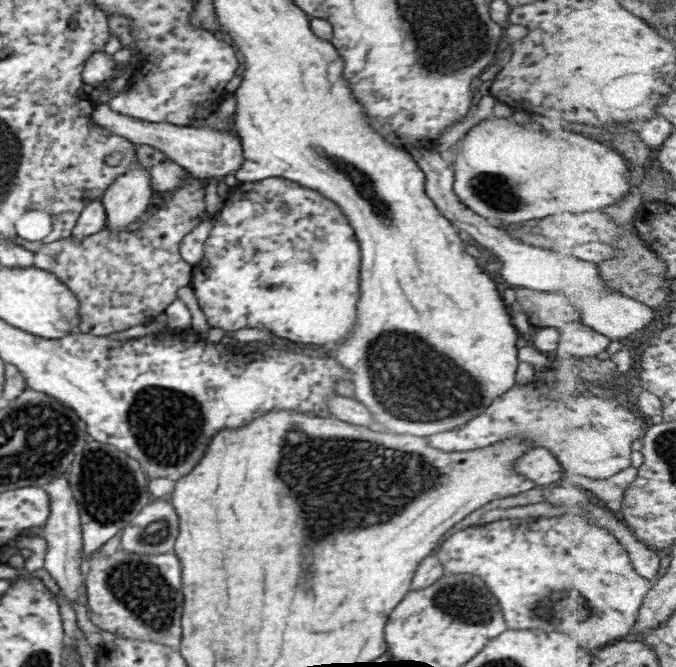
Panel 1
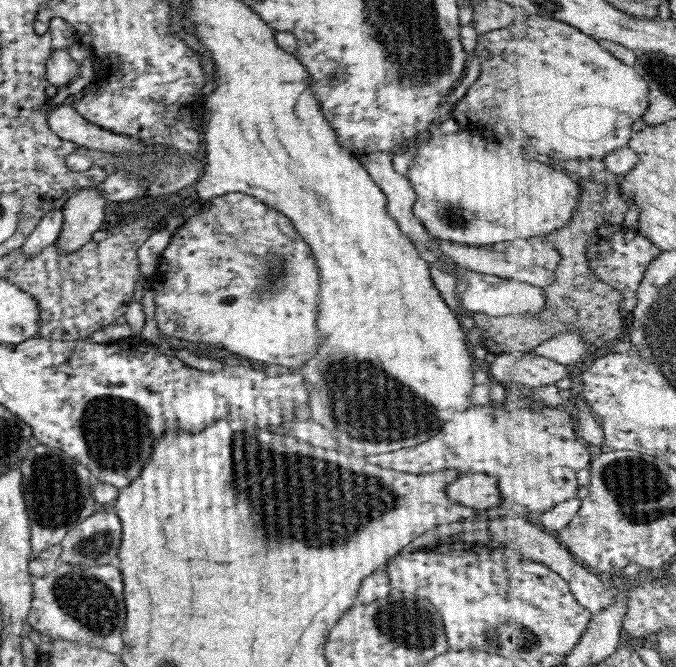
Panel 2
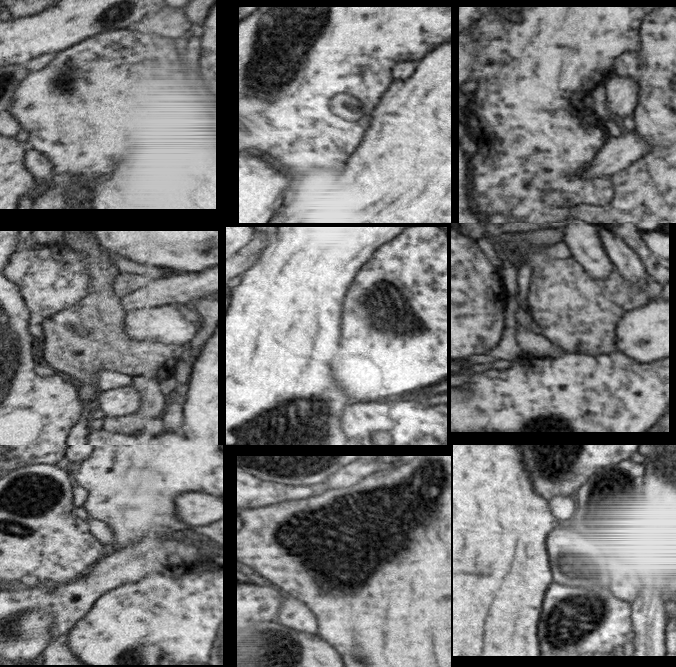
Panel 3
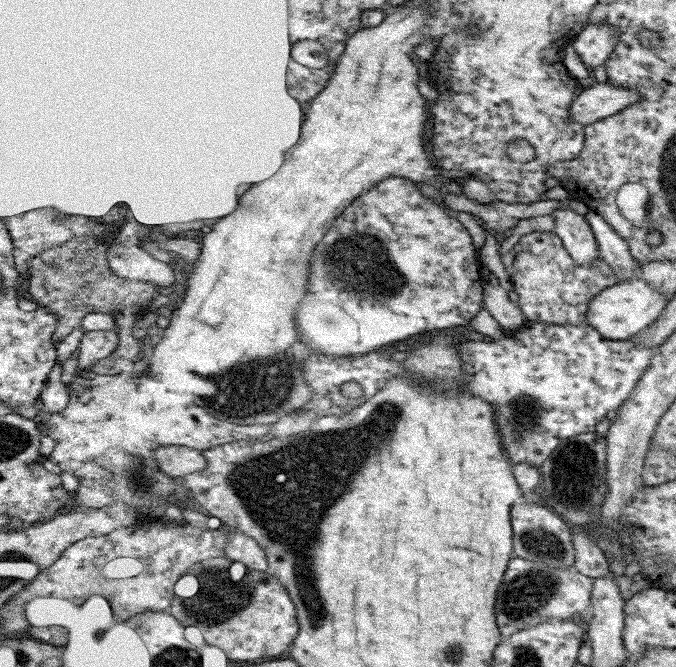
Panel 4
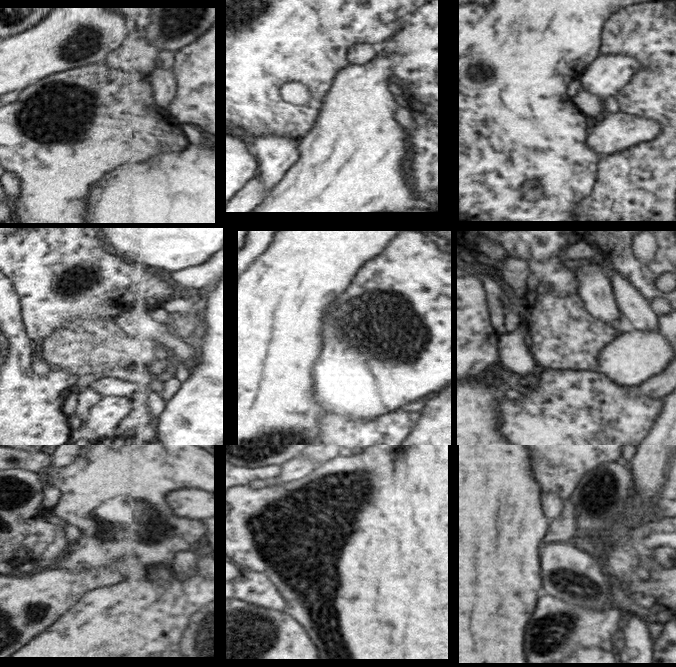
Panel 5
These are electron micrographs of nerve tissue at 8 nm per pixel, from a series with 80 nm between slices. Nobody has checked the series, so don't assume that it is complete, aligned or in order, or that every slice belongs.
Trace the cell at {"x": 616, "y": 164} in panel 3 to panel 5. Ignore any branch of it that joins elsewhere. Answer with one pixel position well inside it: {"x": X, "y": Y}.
{"x": 619, "y": 132}

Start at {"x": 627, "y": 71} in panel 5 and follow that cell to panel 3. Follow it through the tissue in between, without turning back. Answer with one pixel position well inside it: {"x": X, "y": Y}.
{"x": 623, "y": 93}

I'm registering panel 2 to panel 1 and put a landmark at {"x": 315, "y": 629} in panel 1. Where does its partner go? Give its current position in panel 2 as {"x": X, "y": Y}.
{"x": 253, "y": 644}

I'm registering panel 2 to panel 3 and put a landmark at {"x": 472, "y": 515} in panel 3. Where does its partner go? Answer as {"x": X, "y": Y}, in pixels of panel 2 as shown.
{"x": 197, "y": 501}

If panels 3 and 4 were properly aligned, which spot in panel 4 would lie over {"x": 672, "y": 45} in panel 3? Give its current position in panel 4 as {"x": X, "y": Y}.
{"x": 647, "y": 2}

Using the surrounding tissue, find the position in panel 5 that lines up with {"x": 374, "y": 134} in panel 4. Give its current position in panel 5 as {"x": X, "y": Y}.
{"x": 368, "y": 171}

